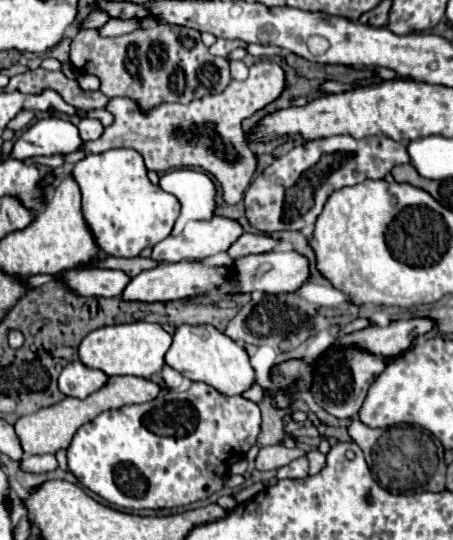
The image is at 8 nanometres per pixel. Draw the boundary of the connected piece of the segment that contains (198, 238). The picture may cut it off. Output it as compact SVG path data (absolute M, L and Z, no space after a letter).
M214 215L210 221L192 221L186 225L182 235L166 237L158 245L154 245L150 259L158 263L176 263L176 261L190 261L190 259L206 259L210 255L226 251L238 237L242 235L242 227L234 219L224 219Z

